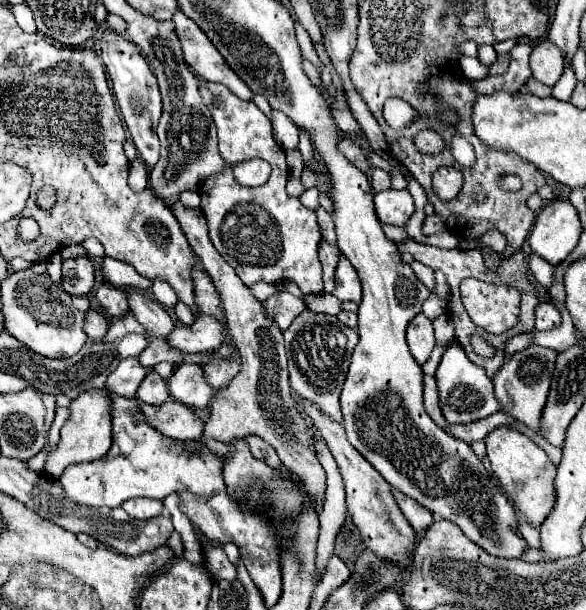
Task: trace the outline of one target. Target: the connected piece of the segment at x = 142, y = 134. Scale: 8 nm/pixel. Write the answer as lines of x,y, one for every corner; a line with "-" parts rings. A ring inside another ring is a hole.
104,29
104,35
100,37
100,57
102,63
110,75
112,89
120,107
120,113
128,125
131,139
142,157
142,161
148,167
154,167
158,161
158,137
156,137
156,125
162,115
162,98
156,75
152,73
150,65
140,53
140,47
134,45
132,41
124,39
116,31

